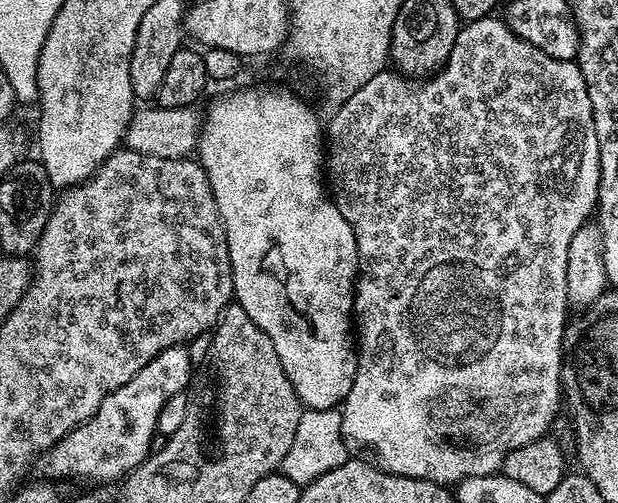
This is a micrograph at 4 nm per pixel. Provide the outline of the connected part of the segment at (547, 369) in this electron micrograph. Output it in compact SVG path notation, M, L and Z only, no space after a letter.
M490 16L480 18L474 22L466 22L462 25L455 40L455 48L451 48L451 56L445 65L436 74L417 80L392 69L386 68L380 74L371 76L359 92L350 96L342 106L332 111L333 119L327 122L327 182L331 187L333 203L343 212L347 224L355 232L355 244L357 245L357 261L359 263L359 277L353 292L353 313L355 315L355 345L357 347L357 371L355 372L355 384L351 384L351 392L346 396L341 410L341 418L349 418L349 422L357 422L361 418L361 426L349 426L349 434L360 439L363 448L371 448L378 454L380 465L390 474L418 478L428 482L442 484L459 484L465 477L475 475L498 473L503 460L515 448L523 448L523 444L531 444L531 440L546 437L550 433L549 425L557 414L557 405L563 402L561 389L561 341L565 339L565 327L567 317L565 313L571 310L567 300L567 247L575 237L575 232L584 222L590 221L597 205L597 193L599 192L599 180L601 169L599 168L599 136L595 136L595 120L591 112L591 96L587 84L583 80L583 72L577 67L576 61L564 62L547 56L539 48L527 44L515 32L511 32L509 25L500 17Z

